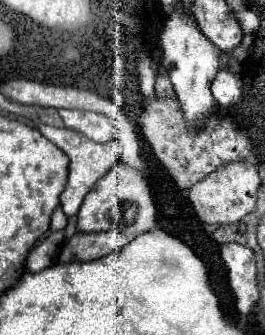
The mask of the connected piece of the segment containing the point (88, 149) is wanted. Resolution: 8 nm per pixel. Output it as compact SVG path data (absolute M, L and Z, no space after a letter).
M38 124L38 130L50 140L54 142L60 150L64 150L70 158L70 174L68 174L68 182L66 182L66 188L64 192L60 194L60 204L64 208L64 214L66 216L76 216L78 210L80 210L80 204L84 200L84 196L94 188L94 184L100 180L102 174L106 174L114 162L118 160L118 156L122 154L122 146L118 142L108 142L108 144L96 144L92 140L88 140L86 136L74 132L74 130L68 130L68 128L52 128L52 126L44 126L44 124Z

